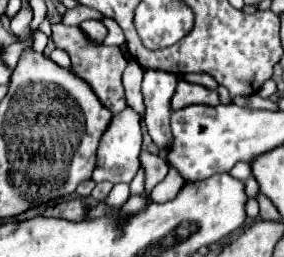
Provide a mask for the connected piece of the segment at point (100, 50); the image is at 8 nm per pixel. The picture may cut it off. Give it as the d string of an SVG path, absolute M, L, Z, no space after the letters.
M51 24L53 30L53 42L57 48L65 50L73 62L73 72L83 78L93 92L97 94L97 98L101 100L101 104L111 110L113 114L121 112L127 104L125 104L125 92L123 92L123 84L121 84L121 74L127 66L127 60L123 56L123 52L119 50L119 46L105 46L105 44L93 44L89 42L83 32L77 26L65 26L65 24Z

